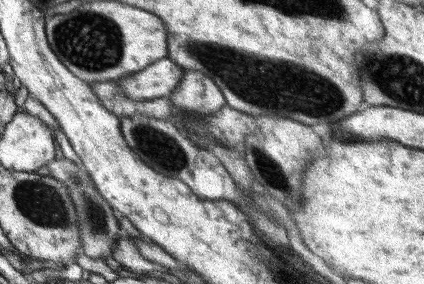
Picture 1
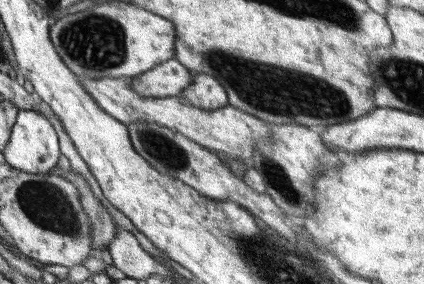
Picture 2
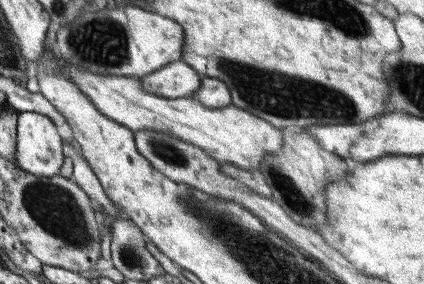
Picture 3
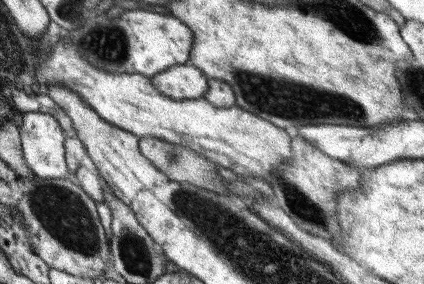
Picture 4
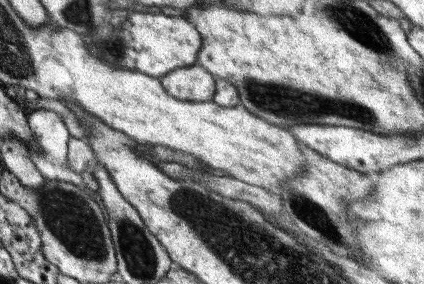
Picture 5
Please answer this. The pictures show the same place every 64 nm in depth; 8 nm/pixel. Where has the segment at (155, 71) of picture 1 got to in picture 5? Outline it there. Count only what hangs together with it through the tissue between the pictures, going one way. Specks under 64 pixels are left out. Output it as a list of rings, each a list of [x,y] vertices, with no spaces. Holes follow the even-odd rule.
[[[185,66],[177,68],[175,72],[161,76],[161,88],[165,94],[171,94],[177,100],[189,100],[189,102],[203,102],[213,98],[213,80],[203,66]]]

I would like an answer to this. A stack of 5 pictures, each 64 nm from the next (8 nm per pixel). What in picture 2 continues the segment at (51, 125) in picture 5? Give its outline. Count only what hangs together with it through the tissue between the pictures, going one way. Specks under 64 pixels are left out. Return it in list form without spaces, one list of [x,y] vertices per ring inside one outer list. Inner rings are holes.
[[[19,110],[17,118],[11,126],[9,140],[5,142],[5,146],[1,150],[1,156],[15,170],[29,172],[29,174],[45,174],[47,170],[53,172],[53,168],[57,166],[57,158],[61,156],[57,142],[59,142],[57,132],[45,116],[41,116],[37,112],[31,112],[31,110]]]

